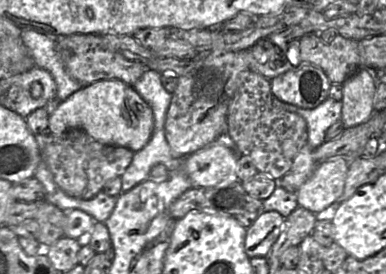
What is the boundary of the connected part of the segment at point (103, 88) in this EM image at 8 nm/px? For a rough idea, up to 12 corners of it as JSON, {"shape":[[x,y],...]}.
{"shape":[[120,80],[70,95],[49,116],[96,141],[141,150],[153,112]]}

